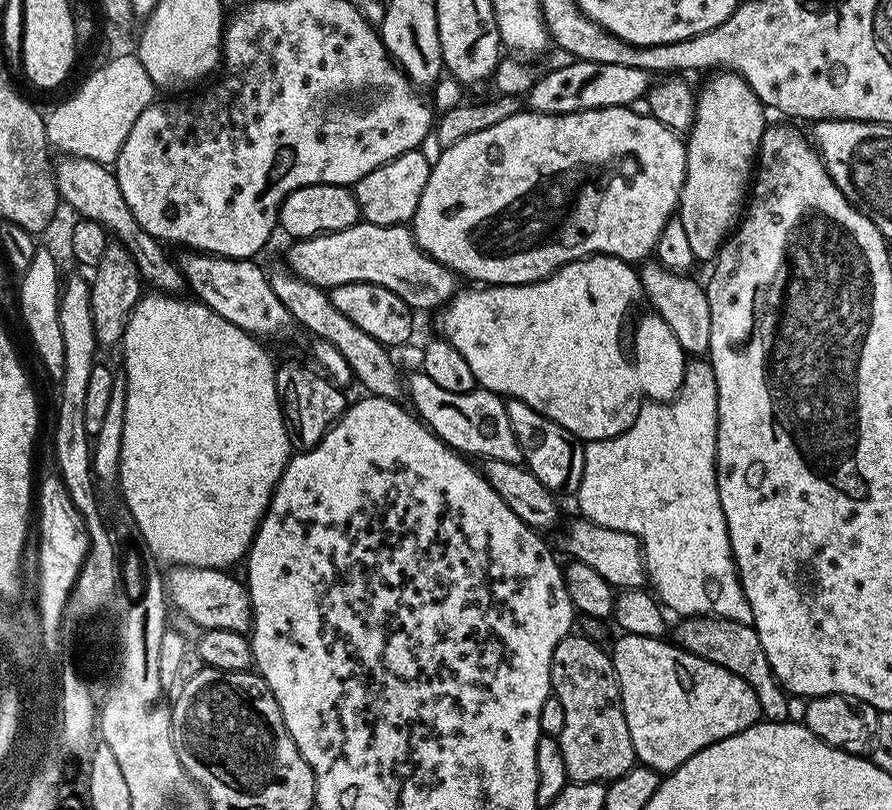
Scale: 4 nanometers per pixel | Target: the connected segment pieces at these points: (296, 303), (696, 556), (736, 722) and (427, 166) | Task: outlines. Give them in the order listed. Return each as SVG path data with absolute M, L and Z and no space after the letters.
M276 262L268 268L268 277L271 282L271 289L278 296L278 300L286 306L287 312L292 316L293 321L306 328L315 339L330 342L352 370L355 381L366 388L369 395L386 397L388 399L399 399L403 393L403 383L399 382L400 372L395 362L390 358L389 349L380 344L376 339L359 330L354 322L343 317L334 304L330 302L328 292L325 289L314 286L313 283L300 279L287 268L285 263Z
M696 358L684 369L684 384L675 398L667 402L644 402L640 405L640 413L634 418L627 432L618 434L609 440L589 440L584 445L584 477L580 488L574 493L574 500L580 503L581 517L598 522L598 526L610 526L610 530L626 530L626 534L634 534L644 547L644 564L648 567L648 578L655 595L661 605L669 613L677 612L677 617L721 616L734 622L751 624L752 611L746 602L746 594L740 585L740 575L736 573L736 563L732 557L730 534L726 530L726 514L722 512L720 491L716 481L716 435L718 434L718 390L711 363L704 358Z
M620 634L616 645L610 648L612 665L618 678L622 706L626 714L626 726L630 730L630 742L634 742L636 759L643 767L667 774L673 772L682 762L694 758L698 750L722 738L730 738L761 719L760 699L754 690L738 674L730 674L706 658L698 658L675 642L654 636L632 636Z
M417 150L398 154L398 158L378 166L378 170L370 170L366 178L362 178L354 185L363 223L390 226L391 224L407 225L412 221L418 210L418 202L422 199L422 190L426 190L426 182L430 182L432 165L430 156L428 160L424 150Z

